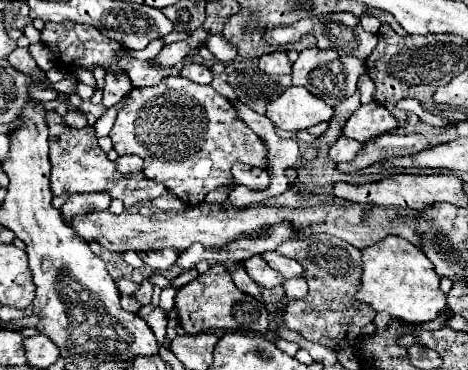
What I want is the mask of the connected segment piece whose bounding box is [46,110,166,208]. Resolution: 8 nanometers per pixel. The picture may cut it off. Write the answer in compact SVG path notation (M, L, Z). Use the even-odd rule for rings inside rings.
M56 110L46 112L46 124L50 130L50 190L52 194L76 194L76 192L96 192L96 190L110 190L112 198L120 198L126 208L142 202L150 202L158 198L166 188L158 182L148 180L142 172L134 176L124 176L114 170L114 162L106 158L106 152L98 146L96 134L92 126L72 128L64 122L64 118Z

